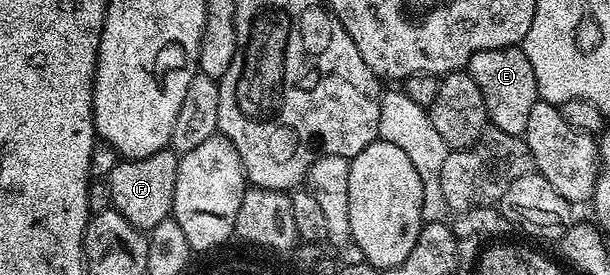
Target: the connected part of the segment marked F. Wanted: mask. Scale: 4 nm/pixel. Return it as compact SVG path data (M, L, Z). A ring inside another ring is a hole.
M171 149L150 153L150 157L117 162L106 178L108 195L112 198L111 210L122 213L122 217L126 217L126 221L130 221L130 225L134 225L138 230L145 233L152 231L158 221L171 216L179 164L177 152Z

